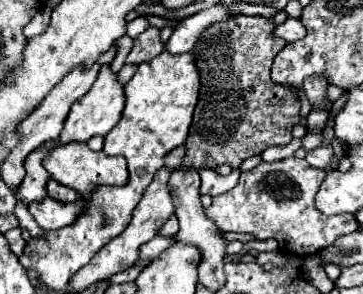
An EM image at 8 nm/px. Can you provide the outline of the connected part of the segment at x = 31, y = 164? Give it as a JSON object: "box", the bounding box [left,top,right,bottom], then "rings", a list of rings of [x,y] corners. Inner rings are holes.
{"box":[18,143,54,205],"rings":[[[46,143],[46,147],[40,147],[26,157],[26,163],[24,163],[26,177],[24,177],[24,181],[20,183],[20,189],[18,189],[18,199],[22,199],[26,205],[32,203],[34,199],[46,197],[46,181],[48,181],[50,175],[42,167],[42,159],[50,151],[50,147],[54,147],[54,145]]]}

